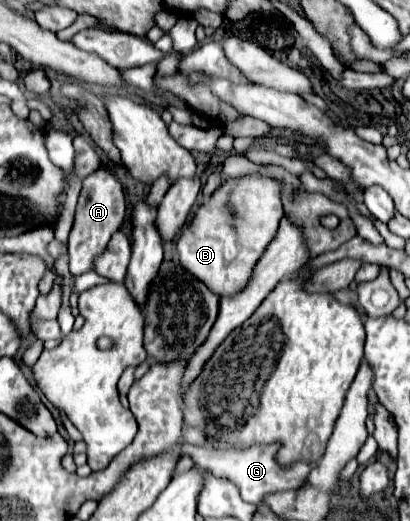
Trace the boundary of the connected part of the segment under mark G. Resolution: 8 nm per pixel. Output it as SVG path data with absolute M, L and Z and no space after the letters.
M187 444L183 448L185 454L189 454L199 466L209 468L215 476L231 480L239 492L241 498L249 504L259 504L267 494L275 494L275 492L285 492L291 488L301 488L307 482L307 476L311 472L311 464L307 462L293 462L289 466L283 466L277 462L277 450L281 448L281 444L269 444L269 446L249 446L243 450L215 450L211 446L193 446Z

